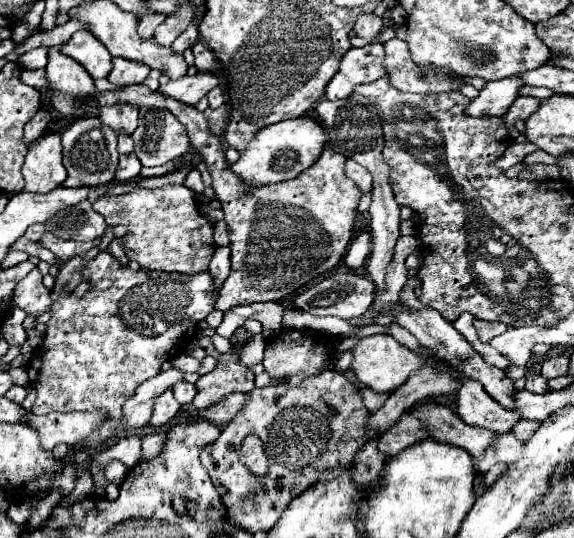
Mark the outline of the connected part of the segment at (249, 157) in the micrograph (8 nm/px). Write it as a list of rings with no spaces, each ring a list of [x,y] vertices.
[[[301,116],[295,120],[271,124],[269,128],[257,132],[257,136],[249,142],[247,150],[241,152],[241,158],[235,164],[231,164],[231,172],[235,172],[235,176],[239,176],[247,188],[259,188],[265,184],[293,180],[305,168],[317,162],[317,158],[323,152],[323,144],[325,132],[313,118]]]

